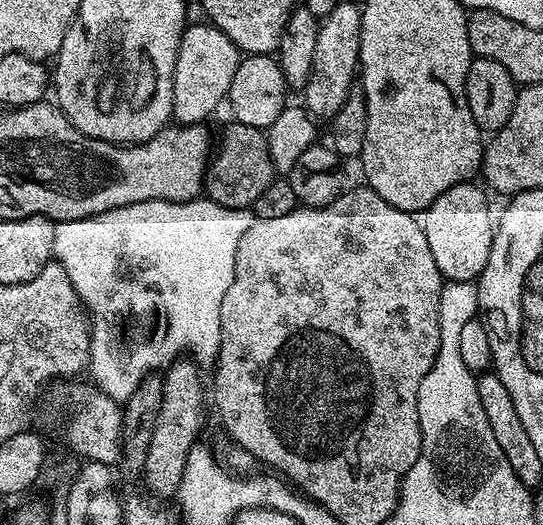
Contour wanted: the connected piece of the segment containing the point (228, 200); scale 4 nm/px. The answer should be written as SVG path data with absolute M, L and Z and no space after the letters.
M229 120L224 134L218 137L218 144L210 158L206 170L207 200L218 203L227 209L248 209L270 187L277 176L276 168L270 163L268 138L265 130L258 127L246 127L246 123Z

